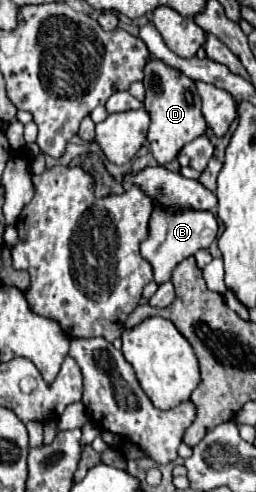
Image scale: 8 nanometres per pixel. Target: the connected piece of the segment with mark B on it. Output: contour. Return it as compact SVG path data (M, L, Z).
M153 202L153 212L149 218L149 232L147 238L141 242L141 256L151 264L153 268L153 280L157 284L163 284L171 280L173 268L193 256L199 248L209 248L211 242L217 238L215 230L215 216L207 210L181 210L181 212L169 212L167 208L161 208Z

